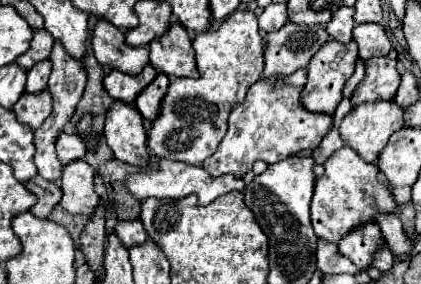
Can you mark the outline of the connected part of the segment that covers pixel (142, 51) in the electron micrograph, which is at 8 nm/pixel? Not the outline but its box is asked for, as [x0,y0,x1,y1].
[91,18,149,74]

